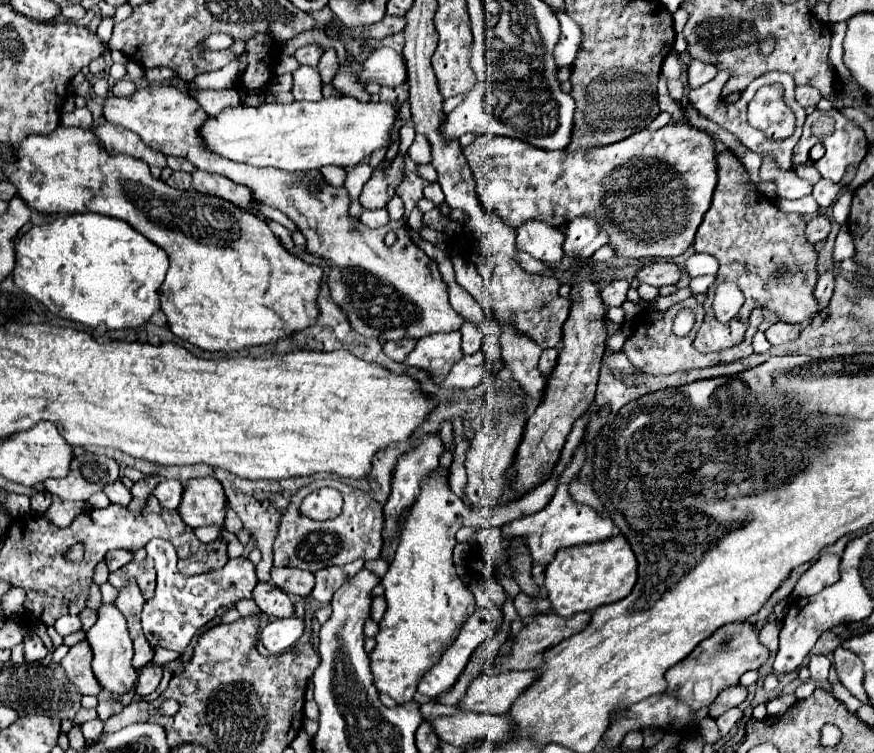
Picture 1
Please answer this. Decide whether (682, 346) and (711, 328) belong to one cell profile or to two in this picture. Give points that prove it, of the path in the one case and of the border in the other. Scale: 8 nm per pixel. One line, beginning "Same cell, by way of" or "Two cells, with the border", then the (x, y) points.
Two cells, with the border (703, 305), (705, 317), (701, 327), (697, 330), (697, 335), (693, 342), (694, 347), (702, 353), (718, 352), (742, 343), (749, 327), (750, 318)

